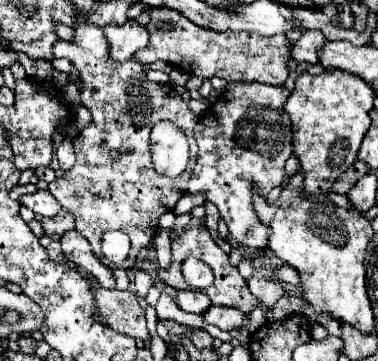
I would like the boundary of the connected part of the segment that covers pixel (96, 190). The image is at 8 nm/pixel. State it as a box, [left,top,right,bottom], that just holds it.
[48,19,196,269]

